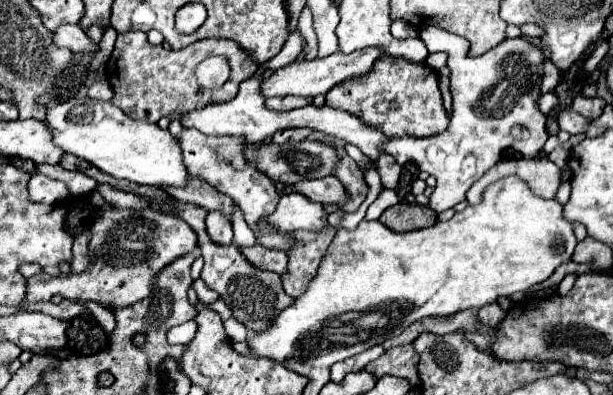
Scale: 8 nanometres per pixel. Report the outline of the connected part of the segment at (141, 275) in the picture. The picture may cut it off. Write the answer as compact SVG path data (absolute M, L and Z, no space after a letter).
M110 208L92 224L92 238L88 242L90 264L82 274L36 274L27 279L26 300L21 305L46 302L54 294L60 294L72 302L98 302L108 310L120 310L132 306L150 296L154 278L170 262L182 254L190 254L196 248L194 230L178 216L170 216L152 208L128 210Z

